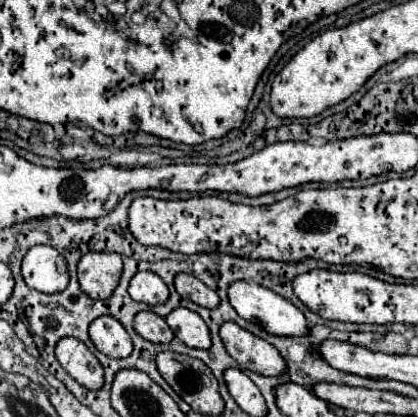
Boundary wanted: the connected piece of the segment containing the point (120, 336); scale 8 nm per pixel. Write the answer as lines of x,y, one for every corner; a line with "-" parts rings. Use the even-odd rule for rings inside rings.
111,315
97,317
89,325
89,337
91,337
93,345
107,357
127,357
133,351
129,333

